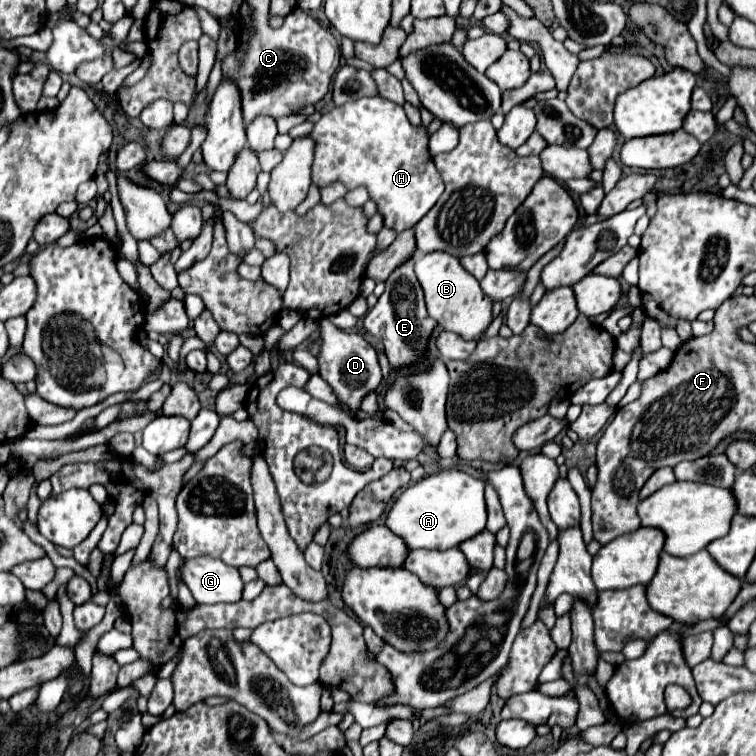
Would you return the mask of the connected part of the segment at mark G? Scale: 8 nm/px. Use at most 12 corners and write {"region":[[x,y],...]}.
{"region":[[216,557],[184,559],[180,581],[196,603],[236,603],[242,579]]}

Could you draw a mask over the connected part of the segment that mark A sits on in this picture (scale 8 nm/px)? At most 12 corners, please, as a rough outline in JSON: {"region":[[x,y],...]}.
{"region":[[438,471],[404,489],[386,527],[450,549],[486,527],[484,483]]}

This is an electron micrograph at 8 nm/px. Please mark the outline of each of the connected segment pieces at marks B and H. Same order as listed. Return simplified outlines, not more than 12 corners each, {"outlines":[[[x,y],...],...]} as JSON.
{"outlines":[[[434,251],[414,263],[428,315],[478,339],[492,301],[460,259]],[[364,97],[322,115],[314,183],[412,229],[444,193],[428,135]]]}

